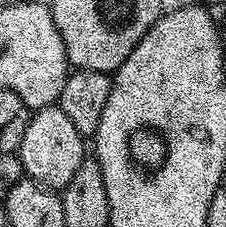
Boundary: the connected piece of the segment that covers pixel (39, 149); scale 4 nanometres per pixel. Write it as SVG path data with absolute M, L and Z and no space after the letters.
M51 106L37 109L31 115L16 154L22 163L23 173L35 184L51 190L61 190L68 186L68 182L72 182L76 170L80 170L80 162L87 159L88 148L82 144L85 144L83 136L78 133L76 126L72 126L64 110Z

